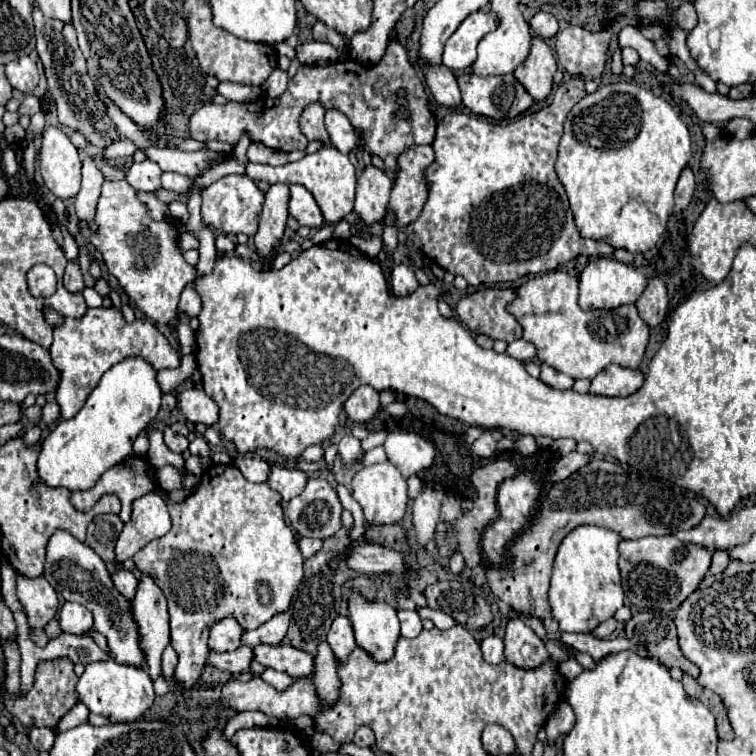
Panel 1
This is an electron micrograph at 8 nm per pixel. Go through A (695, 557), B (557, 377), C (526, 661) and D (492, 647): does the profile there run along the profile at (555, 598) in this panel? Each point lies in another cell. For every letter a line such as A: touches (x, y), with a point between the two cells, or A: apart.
A: touches (619, 571)
B: apart
C: apart
D: apart

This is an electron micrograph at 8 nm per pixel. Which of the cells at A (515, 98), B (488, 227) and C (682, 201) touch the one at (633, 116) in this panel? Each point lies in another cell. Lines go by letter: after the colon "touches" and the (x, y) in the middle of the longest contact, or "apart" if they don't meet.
A: apart
B: touches (564, 187)
C: touches (675, 187)

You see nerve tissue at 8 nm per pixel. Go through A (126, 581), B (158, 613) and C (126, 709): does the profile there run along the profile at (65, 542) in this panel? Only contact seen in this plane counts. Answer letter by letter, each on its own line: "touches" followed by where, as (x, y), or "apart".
A: touches (118, 589)
B: touches (139, 633)
C: touches (125, 664)

